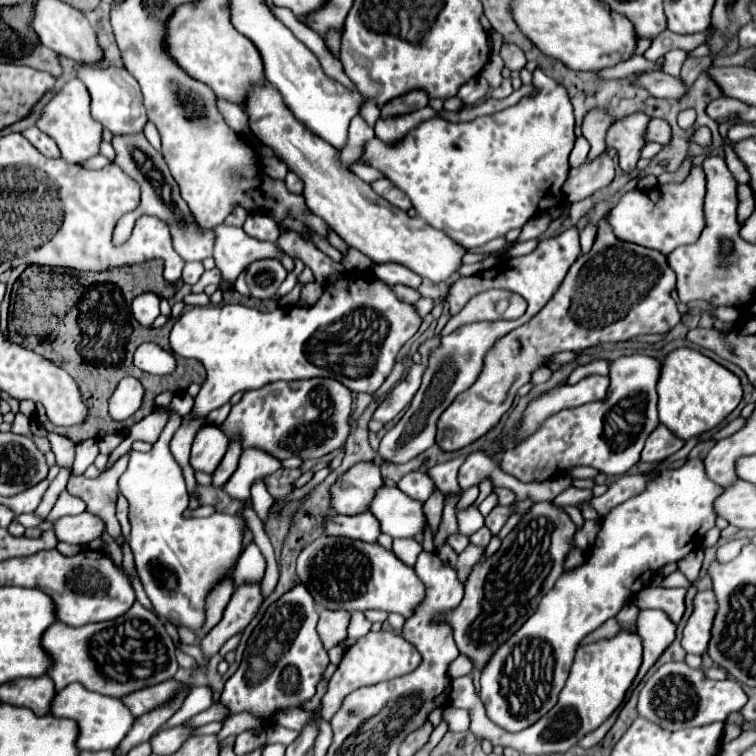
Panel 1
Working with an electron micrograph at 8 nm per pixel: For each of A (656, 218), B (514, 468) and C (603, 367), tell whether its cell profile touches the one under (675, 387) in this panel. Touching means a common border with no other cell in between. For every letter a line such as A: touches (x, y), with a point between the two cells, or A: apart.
A: apart
B: touches (657, 392)
C: apart

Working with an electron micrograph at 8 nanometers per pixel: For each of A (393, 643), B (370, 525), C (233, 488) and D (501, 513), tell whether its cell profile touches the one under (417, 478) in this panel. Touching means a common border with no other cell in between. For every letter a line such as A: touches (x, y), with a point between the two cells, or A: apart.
A: apart
B: apart
C: apart
D: apart

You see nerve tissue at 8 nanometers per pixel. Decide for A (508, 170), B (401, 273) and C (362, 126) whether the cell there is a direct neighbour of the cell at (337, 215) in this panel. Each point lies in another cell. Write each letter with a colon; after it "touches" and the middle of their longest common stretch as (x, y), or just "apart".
A: touches (441, 231)
B: touches (402, 266)
C: touches (341, 160)

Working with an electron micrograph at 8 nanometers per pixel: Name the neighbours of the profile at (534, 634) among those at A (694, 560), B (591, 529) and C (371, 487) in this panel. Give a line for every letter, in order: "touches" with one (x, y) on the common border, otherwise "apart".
A: touches (689, 553)
B: touches (596, 537)
C: apart

